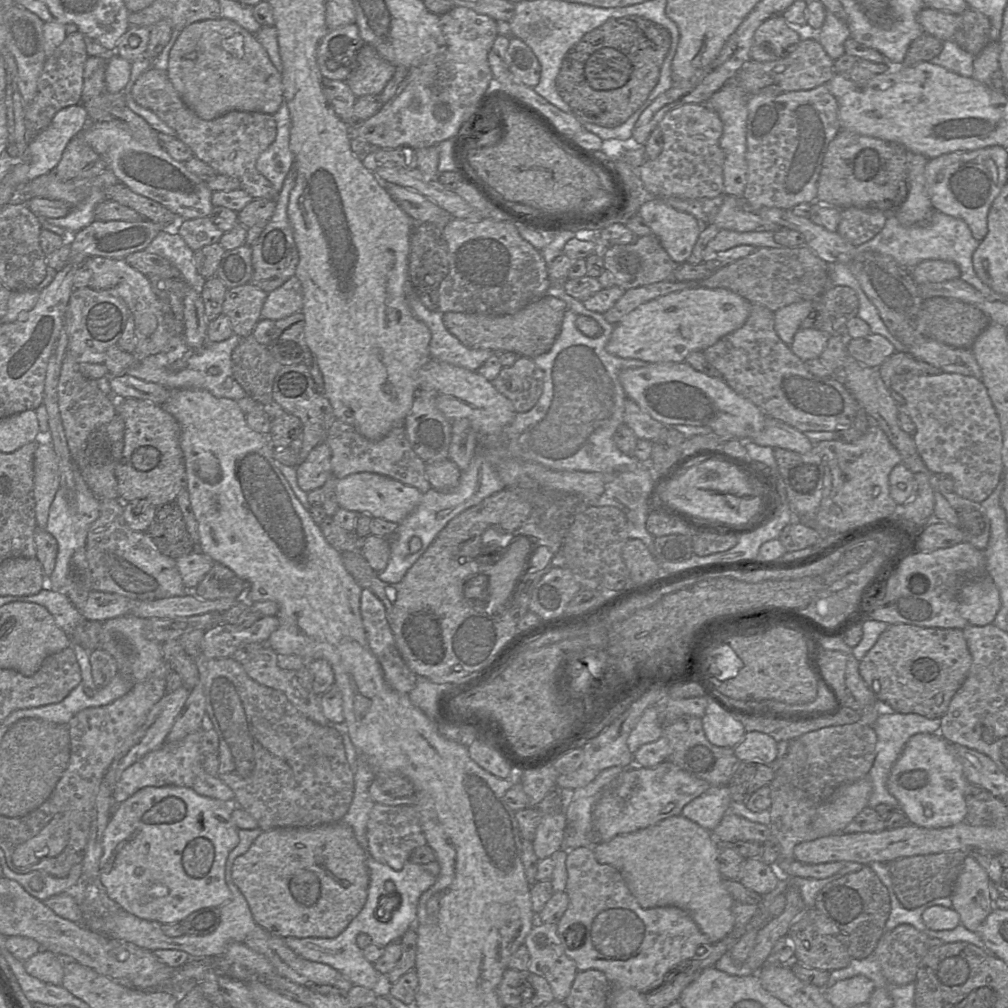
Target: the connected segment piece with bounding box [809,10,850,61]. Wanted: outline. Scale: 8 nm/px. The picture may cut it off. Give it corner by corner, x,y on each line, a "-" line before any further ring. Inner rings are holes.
828,10
823,25
818,29
809,30
809,33
822,45
833,61
845,53
844,43
850,38
846,22

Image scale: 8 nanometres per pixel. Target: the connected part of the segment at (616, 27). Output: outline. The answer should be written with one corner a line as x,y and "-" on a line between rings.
635,15
611,18
586,33
566,54
555,80
556,90
581,123
619,126
657,85
670,46
670,33
661,25

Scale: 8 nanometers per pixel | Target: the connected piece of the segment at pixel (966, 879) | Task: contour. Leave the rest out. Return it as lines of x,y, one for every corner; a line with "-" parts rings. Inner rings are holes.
972,855
966,856
950,898
961,923
974,932
995,908
991,880

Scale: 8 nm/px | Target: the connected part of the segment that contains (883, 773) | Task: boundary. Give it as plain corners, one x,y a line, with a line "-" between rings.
889,708
888,713
879,715
873,724
873,729
877,735
876,757
873,766
868,773
872,782
872,793
868,801
868,807
875,808
879,804
891,806
894,810
901,810
898,800
889,792
887,782
892,768
900,757
904,746
908,740
915,734
939,734
941,728
941,719
926,718
914,713
899,713

